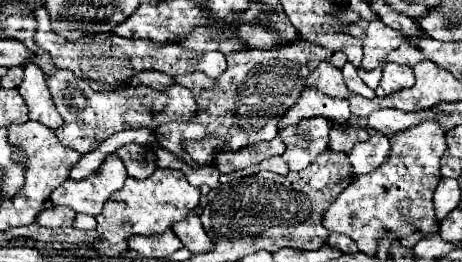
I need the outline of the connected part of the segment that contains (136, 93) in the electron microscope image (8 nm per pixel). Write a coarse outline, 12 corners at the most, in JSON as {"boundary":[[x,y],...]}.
{"boundary":[[72,70],[46,74],[64,146],[82,154],[114,132],[190,120],[174,84],[96,92]]}

